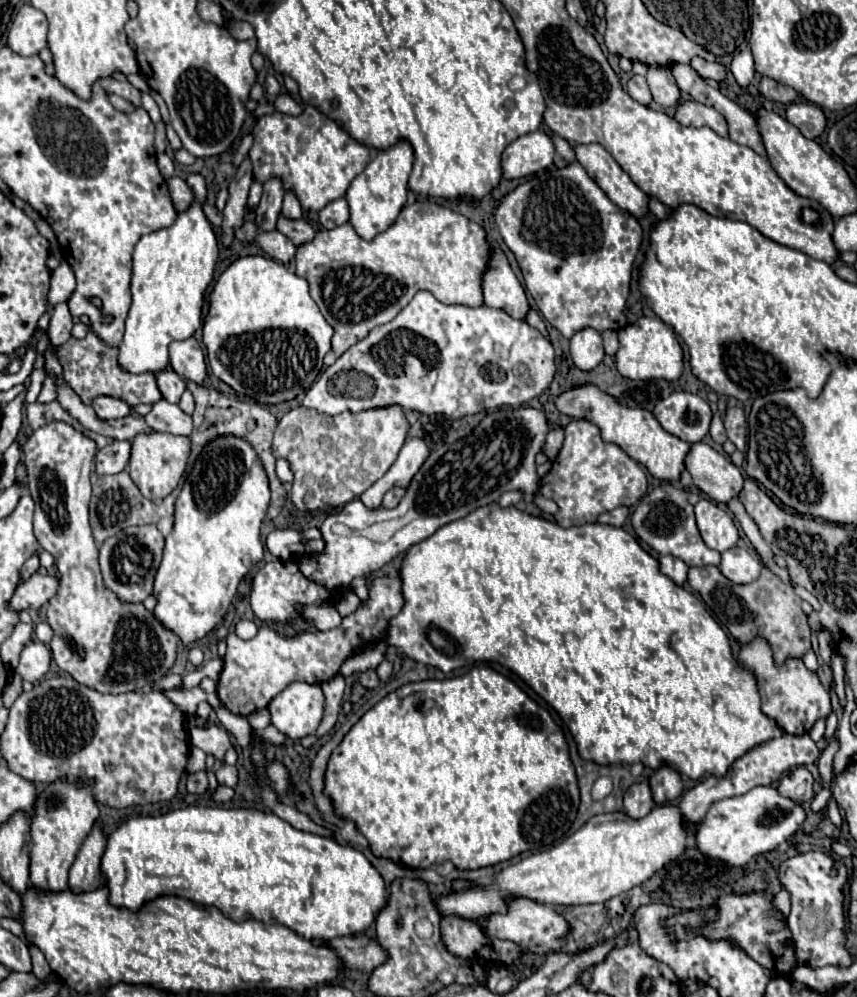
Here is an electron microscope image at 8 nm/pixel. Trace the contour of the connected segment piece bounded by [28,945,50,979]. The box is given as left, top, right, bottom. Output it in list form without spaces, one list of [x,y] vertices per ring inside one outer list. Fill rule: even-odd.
[[[28,945],[28,951],[30,951],[30,957],[32,957],[32,973],[40,979],[44,979],[48,973],[50,973],[50,967],[46,965],[46,959],[44,959],[44,953],[36,947],[36,945]]]

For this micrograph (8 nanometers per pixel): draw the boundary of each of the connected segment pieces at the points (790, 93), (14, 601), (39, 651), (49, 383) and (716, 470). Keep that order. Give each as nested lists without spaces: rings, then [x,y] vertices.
[[[762,77],[758,91],[760,91],[766,99],[772,99],[772,101],[776,101],[776,103],[786,103],[786,105],[792,103],[792,101],[796,101],[796,97],[798,97],[798,93],[796,93],[792,87],[780,85],[780,83],[776,83],[774,79],[770,79],[770,77]]]
[[[34,573],[16,587],[6,607],[14,613],[20,613],[24,609],[40,609],[50,601],[50,597],[54,597],[56,589],[58,589],[58,579]]]
[[[30,641],[24,645],[20,653],[20,663],[16,667],[16,673],[26,681],[36,683],[50,671],[50,663],[52,663],[50,647],[40,641]]]
[[[46,377],[44,385],[42,385],[42,391],[38,395],[38,401],[40,403],[50,403],[54,399],[56,399],[56,385],[54,385],[54,381],[50,377]]]
[[[702,441],[690,445],[684,465],[694,485],[714,501],[726,503],[742,489],[744,477],[740,469]]]

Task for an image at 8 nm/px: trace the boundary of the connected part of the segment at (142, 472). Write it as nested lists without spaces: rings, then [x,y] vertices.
[[[138,433],[132,439],[132,451],[128,461],[128,473],[140,493],[150,501],[164,499],[180,481],[186,471],[186,461],[190,455],[190,439],[172,433]]]

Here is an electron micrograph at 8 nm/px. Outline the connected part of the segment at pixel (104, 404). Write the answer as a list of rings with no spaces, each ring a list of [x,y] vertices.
[[[98,395],[92,399],[92,407],[102,419],[120,419],[130,415],[130,405],[122,399],[110,397],[110,395]]]

